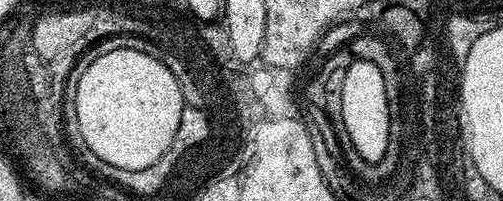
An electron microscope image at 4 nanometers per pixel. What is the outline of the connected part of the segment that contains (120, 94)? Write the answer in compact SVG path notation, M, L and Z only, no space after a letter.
M130 48L119 49L118 51L110 51L106 55L102 55L102 59L90 63L90 68L82 75L82 79L78 83L78 91L74 98L74 109L76 105L76 121L75 128L79 129L82 139L86 143L86 147L94 151L94 155L98 159L104 160L108 164L112 164L118 168L128 168L130 171L138 171L140 168L150 167L152 163L161 157L170 147L171 140L174 139L175 131L178 129L178 123L182 116L182 111L186 107L186 99L182 95L179 83L175 79L175 75L171 73L158 59L151 58L150 55L144 54L142 51L132 50Z

